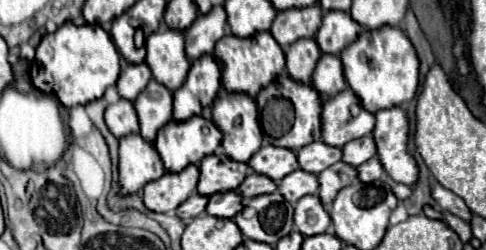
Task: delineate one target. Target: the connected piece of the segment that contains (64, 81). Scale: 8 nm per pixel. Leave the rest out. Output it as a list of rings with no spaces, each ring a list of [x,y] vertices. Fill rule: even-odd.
[[[64,23],[56,33],[42,37],[36,47],[36,63],[38,75],[34,85],[42,93],[56,97],[66,109],[72,109],[74,105],[86,105],[100,99],[104,91],[118,81],[120,53],[100,25],[74,27],[72,23]]]

